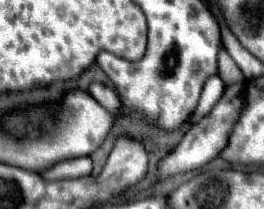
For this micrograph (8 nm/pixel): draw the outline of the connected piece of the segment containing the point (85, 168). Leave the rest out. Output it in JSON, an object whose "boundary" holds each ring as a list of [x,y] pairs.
{"boundary":[[[73,158],[73,160],[65,160],[59,162],[55,166],[51,166],[49,170],[41,172],[43,178],[51,178],[51,180],[63,180],[63,178],[79,178],[79,176],[87,176],[91,174],[91,158]]]}

